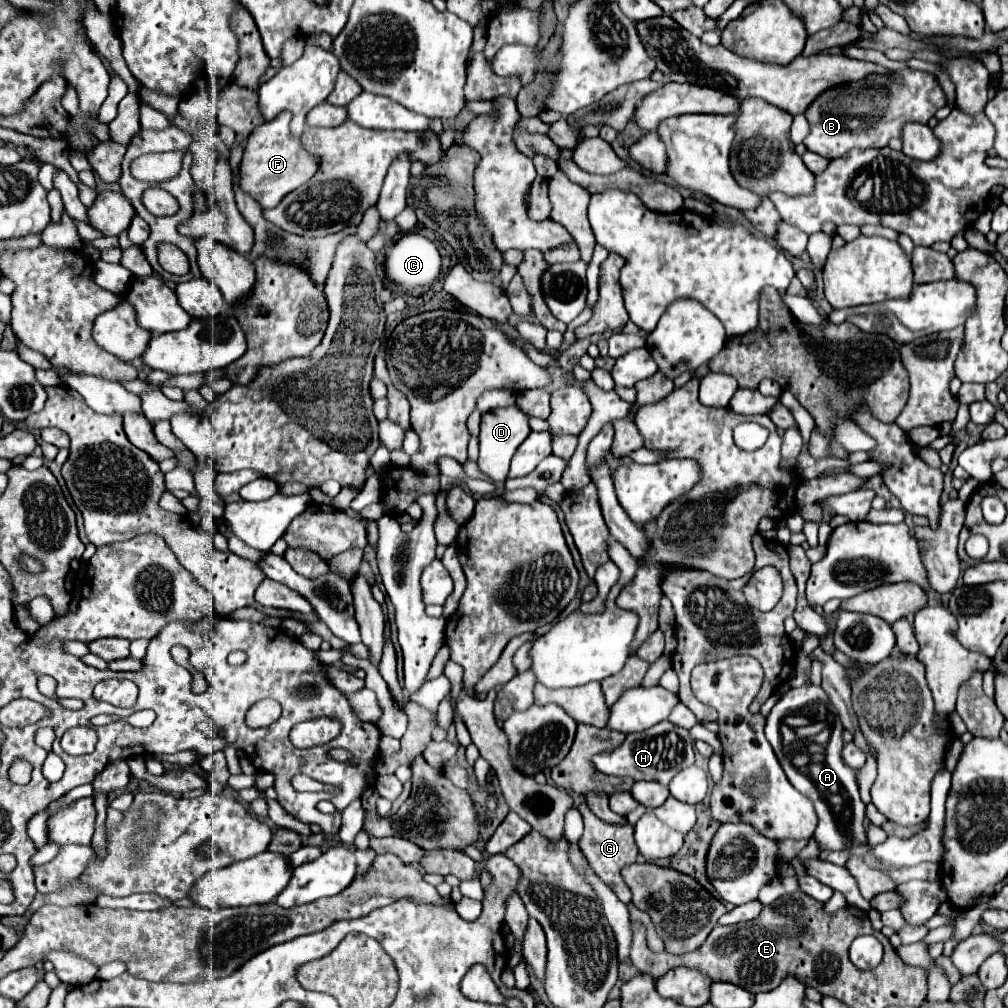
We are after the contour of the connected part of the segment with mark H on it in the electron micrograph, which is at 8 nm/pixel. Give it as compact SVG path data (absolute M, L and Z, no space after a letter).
M661 721L657 727L651 727L641 733L627 733L625 741L615 747L613 751L605 751L591 757L595 769L599 769L605 775L615 777L631 777L635 781L657 781L661 785L667 785L673 775L685 767L689 767L695 761L693 753L693 739L687 729L681 729L673 725L671 721Z

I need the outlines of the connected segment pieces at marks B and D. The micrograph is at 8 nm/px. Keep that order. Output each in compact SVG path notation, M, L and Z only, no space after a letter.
M903 69L897 71L901 83L881 75L869 75L863 81L835 85L823 91L805 111L811 133L805 137L805 147L823 155L825 159L843 157L851 149L885 147L891 139L899 137L907 123L927 123L937 109L947 105L947 97L939 87L935 75Z
M505 407L485 413L481 419L481 433L479 433L479 469L491 477L493 481L505 481L509 473L509 463L517 447L527 439L531 433L527 415L519 407Z

